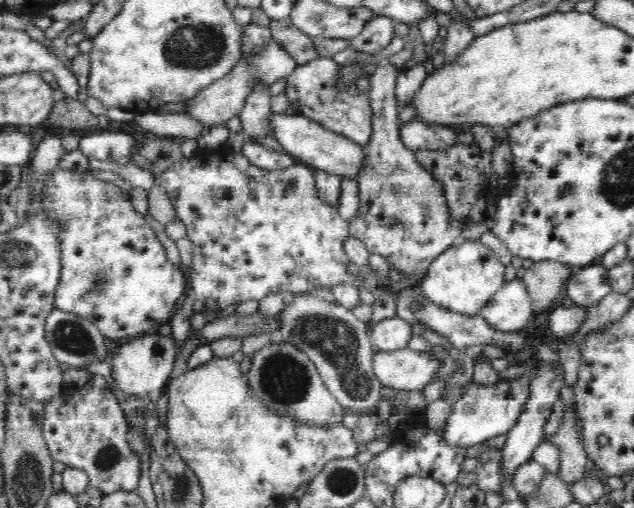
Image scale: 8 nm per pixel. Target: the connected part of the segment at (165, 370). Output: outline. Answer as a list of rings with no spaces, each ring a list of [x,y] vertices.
[[[155,331],[148,332],[121,344],[116,356],[112,358],[112,362],[114,362],[112,374],[114,374],[114,380],[116,380],[118,388],[126,396],[132,396],[132,394],[134,396],[144,396],[148,392],[154,392],[158,388],[162,388],[166,382],[169,382],[168,376],[174,368],[174,360],[176,360],[174,340]]]

